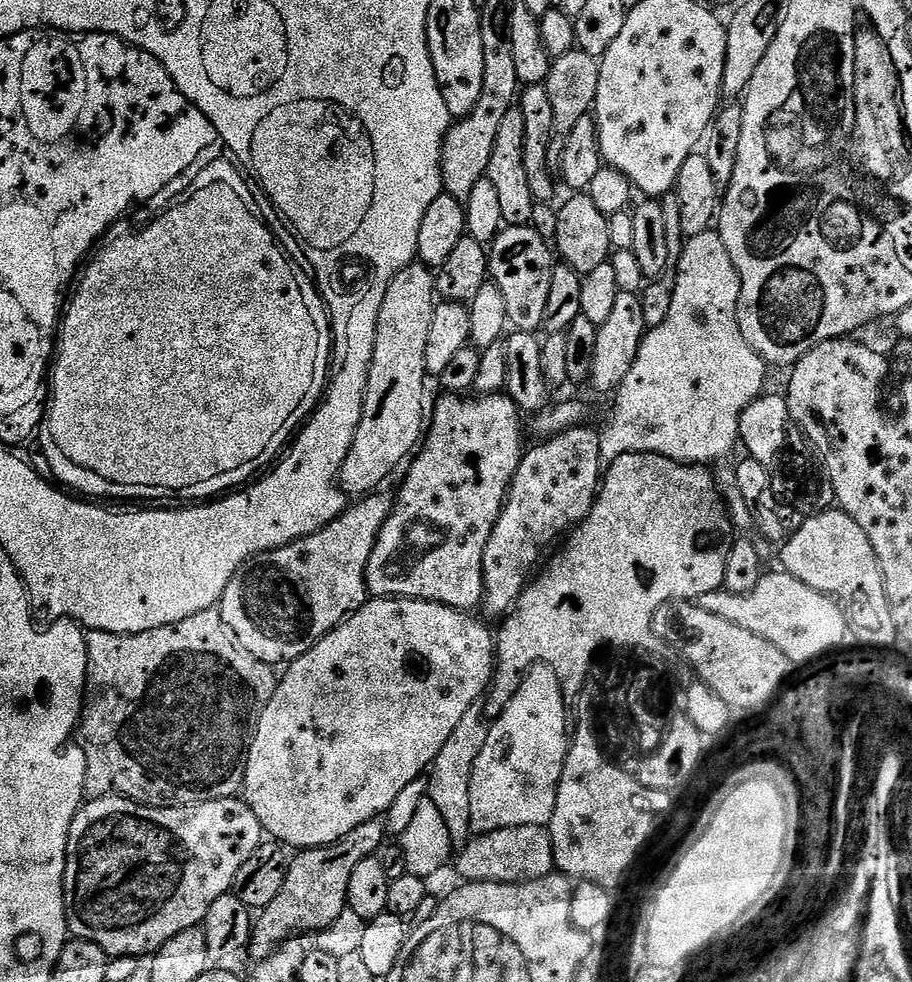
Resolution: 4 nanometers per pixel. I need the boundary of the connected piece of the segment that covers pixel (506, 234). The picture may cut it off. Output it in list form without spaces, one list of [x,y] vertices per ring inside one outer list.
[[[531,226],[505,227],[490,245],[488,274],[491,283],[502,290],[502,298],[506,298],[508,323],[515,331],[536,334],[543,329],[553,267],[554,252],[549,241],[542,239]]]

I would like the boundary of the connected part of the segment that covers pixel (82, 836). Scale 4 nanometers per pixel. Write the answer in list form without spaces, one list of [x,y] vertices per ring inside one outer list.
[[[98,796],[89,799],[76,813],[74,822],[70,826],[68,835],[68,865],[64,875],[64,895],[68,906],[68,931],[73,937],[89,940],[99,946],[109,957],[135,956],[148,958],[166,946],[174,934],[182,934],[182,930],[203,925],[206,914],[218,898],[229,895],[233,891],[238,870],[246,866],[246,862],[265,843],[266,833],[258,822],[258,814],[250,810],[250,806],[243,798],[229,798],[226,800],[207,800],[201,804],[190,804],[174,808],[152,808],[149,804],[135,804],[124,796]]]

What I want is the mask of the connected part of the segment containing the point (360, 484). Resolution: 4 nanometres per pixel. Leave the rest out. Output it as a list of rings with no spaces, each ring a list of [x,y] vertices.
[[[419,262],[407,264],[390,282],[386,298],[382,298],[362,418],[346,454],[346,462],[340,467],[338,484],[349,497],[363,498],[375,493],[379,489],[376,487],[400,463],[403,465],[421,443],[426,428],[426,342],[430,339],[430,322],[434,322],[437,303],[433,269]]]

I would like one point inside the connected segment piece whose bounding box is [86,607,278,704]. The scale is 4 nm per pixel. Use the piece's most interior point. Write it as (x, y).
(119, 664)

